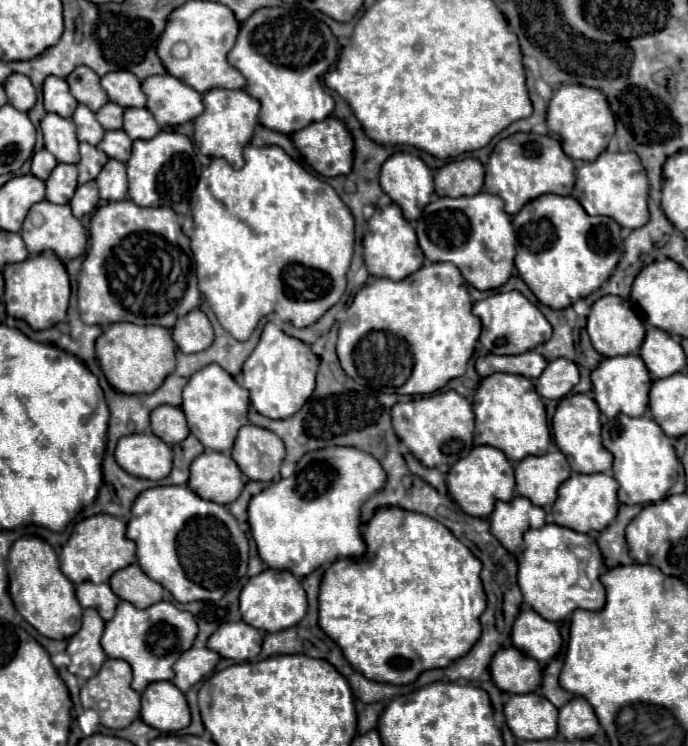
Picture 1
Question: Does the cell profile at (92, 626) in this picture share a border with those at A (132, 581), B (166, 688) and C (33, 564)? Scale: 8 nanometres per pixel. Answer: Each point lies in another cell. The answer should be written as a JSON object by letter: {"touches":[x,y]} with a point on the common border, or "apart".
{"A":"apart","B":"apart","C":{"touches":[79,627]}}

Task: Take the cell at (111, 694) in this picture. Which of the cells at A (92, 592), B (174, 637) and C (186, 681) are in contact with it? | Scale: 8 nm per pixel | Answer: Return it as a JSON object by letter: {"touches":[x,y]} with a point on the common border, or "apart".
{"A":"apart","B":{"touches":[131,672]},"C":"apart"}

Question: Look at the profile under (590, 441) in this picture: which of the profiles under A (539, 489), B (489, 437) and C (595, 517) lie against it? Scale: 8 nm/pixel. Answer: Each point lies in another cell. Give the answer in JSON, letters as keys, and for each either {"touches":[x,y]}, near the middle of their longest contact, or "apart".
{"A":{"touches":[566,457]},"B":{"touches":[551,435]},"C":{"touches":[592,472]}}

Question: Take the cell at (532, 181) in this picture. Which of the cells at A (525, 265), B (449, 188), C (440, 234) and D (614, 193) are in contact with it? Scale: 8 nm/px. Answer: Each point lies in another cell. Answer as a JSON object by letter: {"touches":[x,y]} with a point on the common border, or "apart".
{"A":{"touches":[540,196]},"B":{"touches":[484,177]},"C":{"touches":[500,199]},"D":{"touches":[574,180]}}

